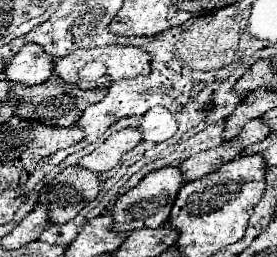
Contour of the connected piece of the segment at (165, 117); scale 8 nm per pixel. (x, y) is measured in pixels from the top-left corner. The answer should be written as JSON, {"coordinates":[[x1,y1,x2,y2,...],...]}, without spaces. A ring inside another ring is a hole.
{"coordinates":[[156,106,142,116,142,124,138,130,148,142,164,142,178,132,178,120,170,110]]}

